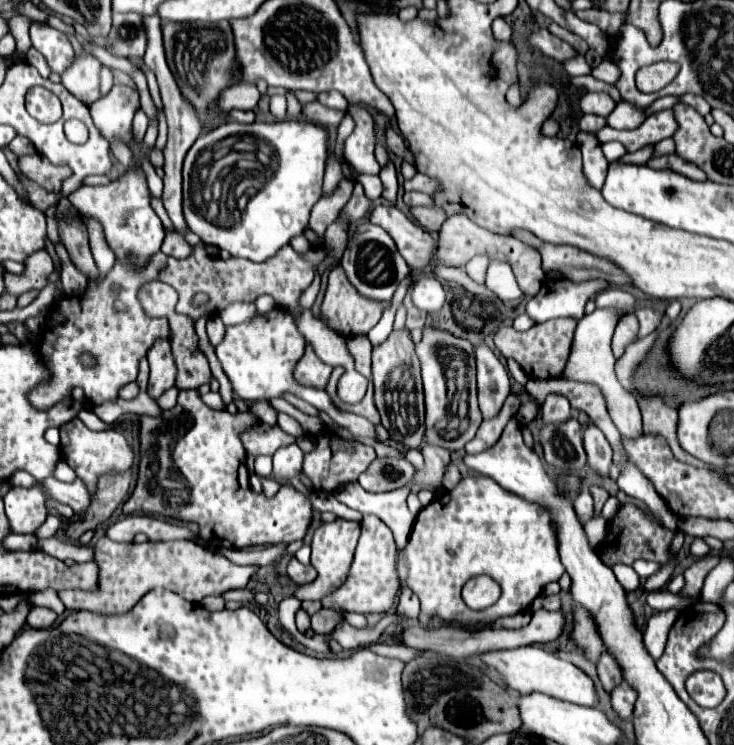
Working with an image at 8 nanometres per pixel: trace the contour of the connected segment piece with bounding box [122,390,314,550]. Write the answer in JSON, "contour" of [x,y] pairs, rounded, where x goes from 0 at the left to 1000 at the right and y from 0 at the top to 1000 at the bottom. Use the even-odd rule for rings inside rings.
{"contour":[[[245,523],[243,540],[232,550],[221,550],[218,558],[188,558],[191,569],[191,623],[188,644],[180,666],[169,674],[166,687],[215,690],[243,701],[259,701],[270,706],[270,722],[283,736],[338,736],[379,728],[411,725],[425,703],[422,668],[395,650],[387,650],[368,671],[360,663],[349,663],[338,650],[335,604],[327,593],[327,583],[346,569],[346,553],[313,556],[292,550],[272,537],[267,523]]]}

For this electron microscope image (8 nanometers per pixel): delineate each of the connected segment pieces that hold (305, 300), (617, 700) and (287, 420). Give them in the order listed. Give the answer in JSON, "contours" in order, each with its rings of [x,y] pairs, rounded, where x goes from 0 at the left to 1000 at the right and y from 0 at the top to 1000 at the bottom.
{"contours":[[[[429,360],[429,373],[426,380],[410,395],[407,400],[409,409],[414,415],[422,415],[429,405],[432,395],[436,388],[437,370],[433,360]]],[[[847,915],[845,921],[839,921],[839,923],[834,926],[834,953],[837,953],[847,966],[861,964],[864,940],[866,940],[866,929],[864,929],[864,923],[858,923],[853,915]]],[[[379,553],[379,564],[381,564],[381,574],[384,574],[387,580],[398,583],[398,585],[403,585],[403,588],[411,583],[411,572],[409,572],[401,561],[395,561],[392,556]]]]}

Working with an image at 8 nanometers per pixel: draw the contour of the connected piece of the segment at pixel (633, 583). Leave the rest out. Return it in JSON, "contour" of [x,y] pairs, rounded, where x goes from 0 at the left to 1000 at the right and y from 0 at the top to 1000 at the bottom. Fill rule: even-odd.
{"contour":[[[837,757],[837,760],[834,760],[834,768],[839,770],[842,781],[845,781],[856,795],[864,795],[864,792],[872,789],[872,773],[864,768],[864,762],[850,760],[850,757]]]}

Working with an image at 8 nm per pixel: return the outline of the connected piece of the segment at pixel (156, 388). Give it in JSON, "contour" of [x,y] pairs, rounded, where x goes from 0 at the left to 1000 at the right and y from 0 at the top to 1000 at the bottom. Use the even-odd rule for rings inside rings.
{"contour":[[[215,456],[207,464],[207,470],[202,472],[202,486],[204,486],[202,526],[213,537],[218,529],[223,529],[240,513],[240,489],[237,489],[232,459]]]}

